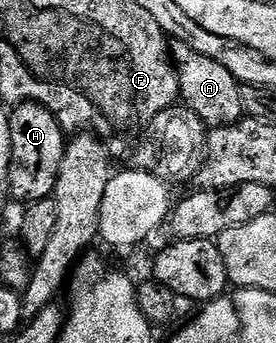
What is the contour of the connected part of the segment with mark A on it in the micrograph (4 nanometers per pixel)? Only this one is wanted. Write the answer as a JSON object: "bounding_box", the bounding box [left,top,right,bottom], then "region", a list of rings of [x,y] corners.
{"bounding_box":[170,41,244,129],"region":[[[174,41],[170,45],[170,57],[176,68],[182,105],[203,120],[208,129],[230,126],[244,117],[244,95],[239,82],[221,64],[202,56],[186,42]]]}

